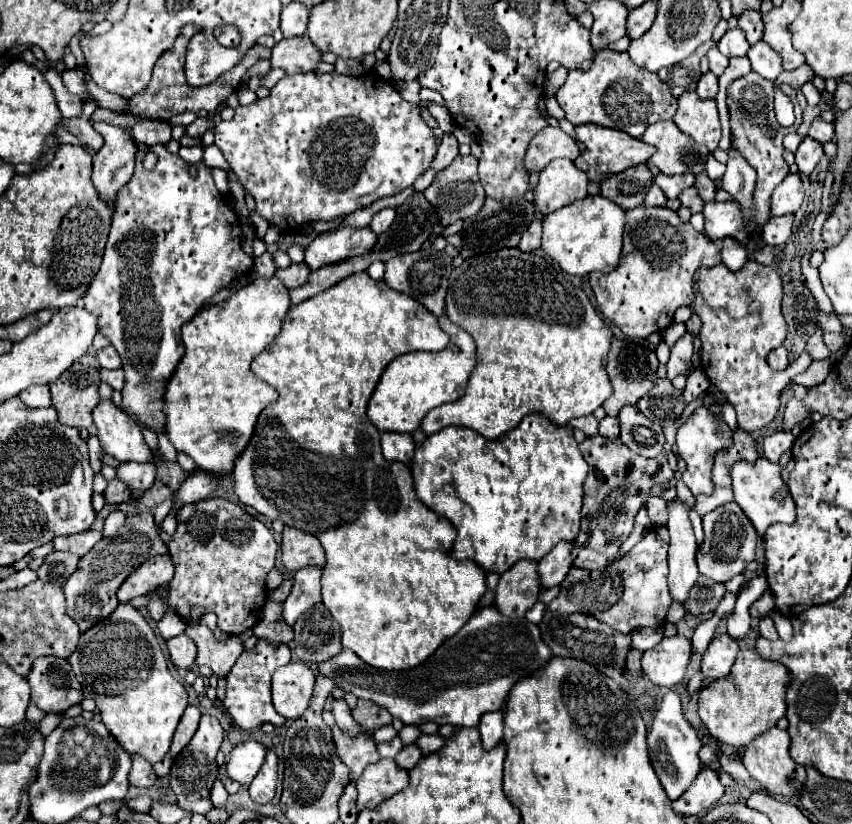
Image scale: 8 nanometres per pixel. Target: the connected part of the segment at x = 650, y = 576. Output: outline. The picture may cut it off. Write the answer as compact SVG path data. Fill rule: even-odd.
M656 527L648 535L642 537L622 559L618 559L612 567L614 583L618 589L606 589L606 567L602 571L588 571L572 567L562 581L560 595L548 605L550 611L570 615L584 613L608 623L614 631L632 633L642 627L658 627L666 621L668 607L672 597L668 595L668 547L670 535L668 529Z

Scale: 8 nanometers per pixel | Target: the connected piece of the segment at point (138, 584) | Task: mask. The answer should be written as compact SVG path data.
M168 555L148 559L148 563L144 563L144 567L138 567L122 583L122 587L118 591L118 599L122 603L128 603L134 597L148 595L148 593L156 591L162 583L168 583L172 577L174 577L174 563Z

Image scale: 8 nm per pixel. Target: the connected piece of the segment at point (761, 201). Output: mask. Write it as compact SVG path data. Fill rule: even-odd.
M750 71L746 77L740 77L736 81L732 81L726 89L726 103L728 103L728 111L730 111L730 127L732 127L732 139L736 139L736 147L740 147L742 151L742 133L746 135L746 143L750 145L750 149L754 149L756 153L744 153L744 159L748 159L748 163L752 163L752 167L758 171L758 181L756 181L756 223L764 225L770 219L770 195L774 191L774 187L778 183L784 181L784 177L790 173L790 167L786 165L786 161L782 159L782 139L784 135L796 131L796 127L802 123L802 109L798 107L798 103L794 103L796 107L796 123L792 127L780 127L776 117L774 117L774 83L756 75L756 71Z

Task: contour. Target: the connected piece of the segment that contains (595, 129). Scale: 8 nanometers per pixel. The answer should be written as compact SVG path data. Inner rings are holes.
M578 125L576 135L578 135L578 141L586 145L586 151L574 163L578 169L582 169L588 175L590 181L598 181L598 183L612 173L620 173L620 171L626 171L628 167L648 161L654 153L652 145L644 143L642 139L630 137L628 133L618 131L618 129L608 129L600 125Z

